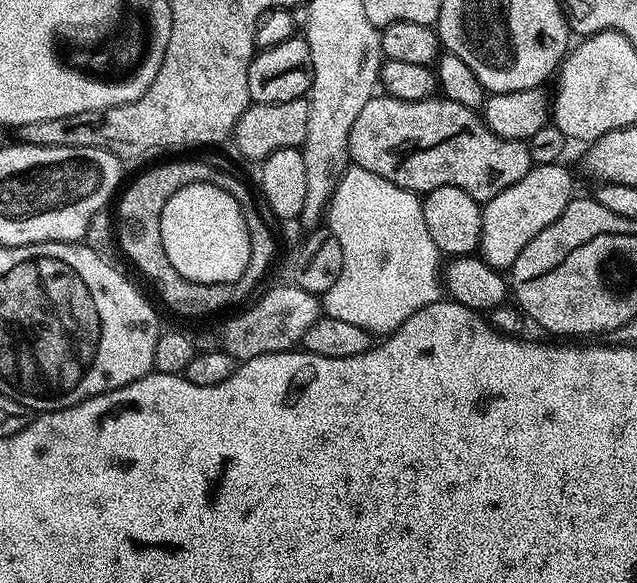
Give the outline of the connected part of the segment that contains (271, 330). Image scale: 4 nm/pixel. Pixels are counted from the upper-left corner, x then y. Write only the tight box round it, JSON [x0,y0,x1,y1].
[220,284,322,362]

